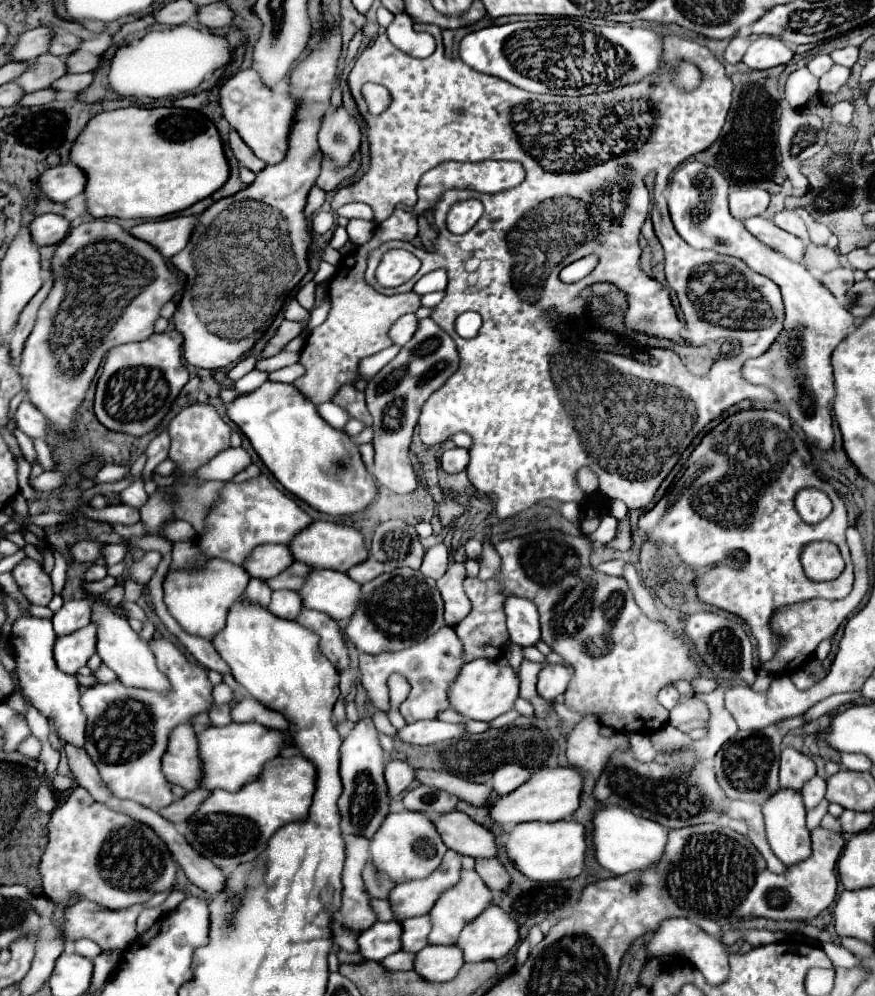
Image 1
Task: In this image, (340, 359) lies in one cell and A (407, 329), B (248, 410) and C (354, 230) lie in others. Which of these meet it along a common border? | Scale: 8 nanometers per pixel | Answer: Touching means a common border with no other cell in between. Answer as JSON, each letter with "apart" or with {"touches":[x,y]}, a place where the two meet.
{"A":{"touches":[394,322]},"B":{"touches":[303,395]},"C":{"touches":[370,237]}}

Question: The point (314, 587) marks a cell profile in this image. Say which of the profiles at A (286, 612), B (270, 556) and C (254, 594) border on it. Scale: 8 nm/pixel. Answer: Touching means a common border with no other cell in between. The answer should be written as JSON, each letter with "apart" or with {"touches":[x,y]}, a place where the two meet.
{"A":{"touches":[301,599]},"B":"apart","C":"apart"}

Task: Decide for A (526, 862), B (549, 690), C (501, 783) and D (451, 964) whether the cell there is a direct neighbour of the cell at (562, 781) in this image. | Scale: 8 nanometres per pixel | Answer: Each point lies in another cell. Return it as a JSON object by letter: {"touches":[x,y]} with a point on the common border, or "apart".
{"A":{"touches":[539,821]},"B":"apart","C":{"touches":[515,788]},"D":"apart"}

